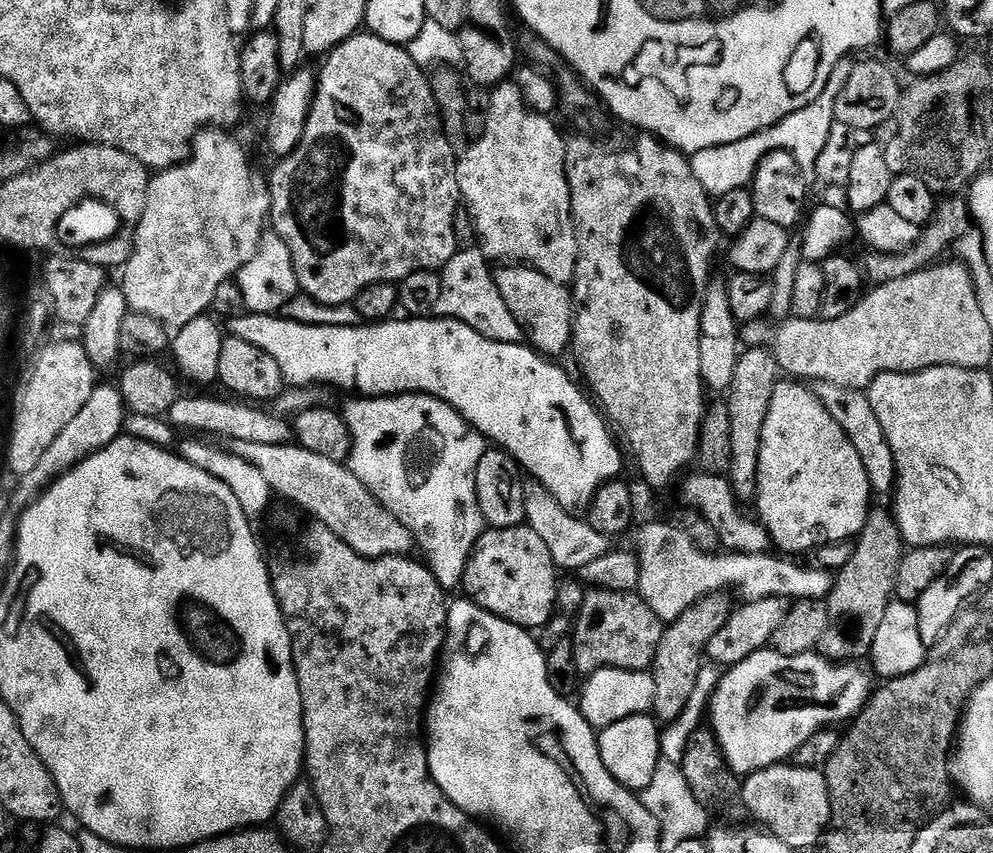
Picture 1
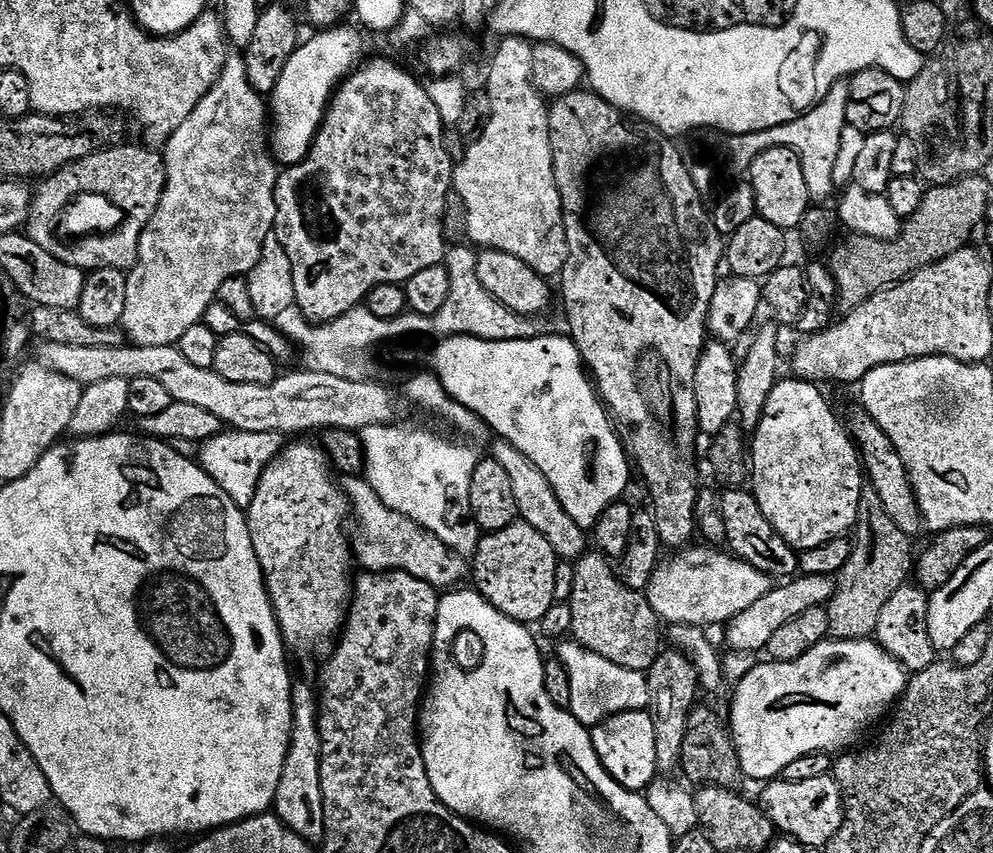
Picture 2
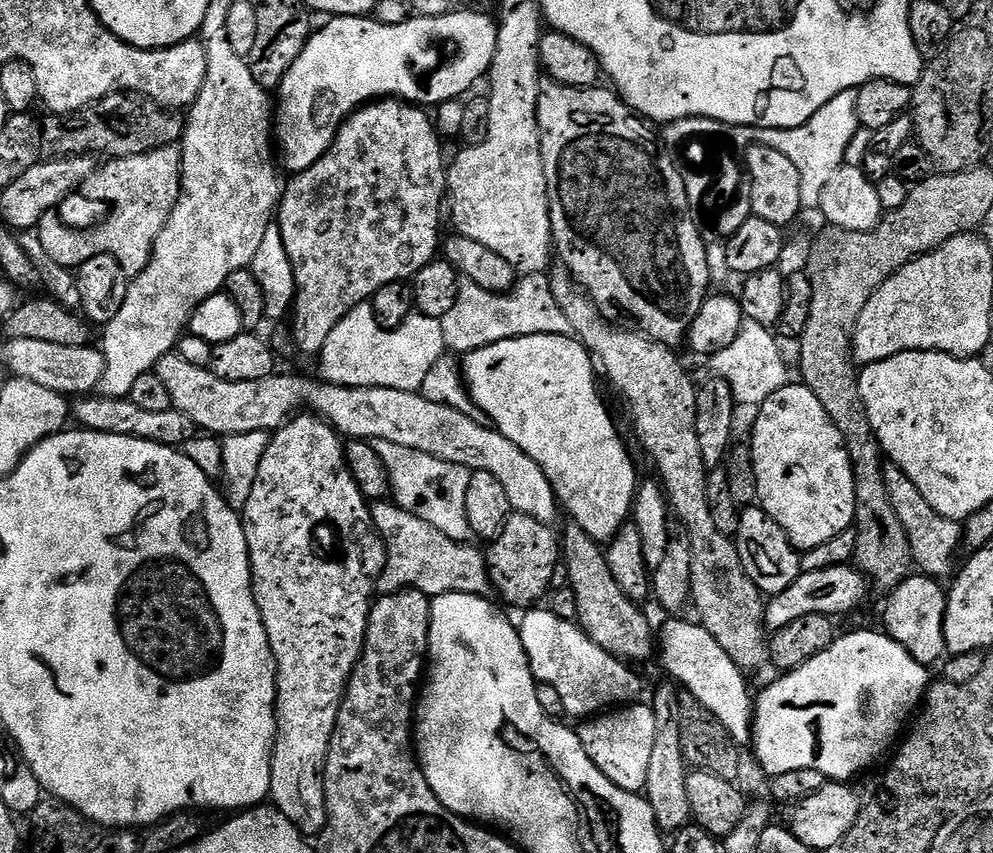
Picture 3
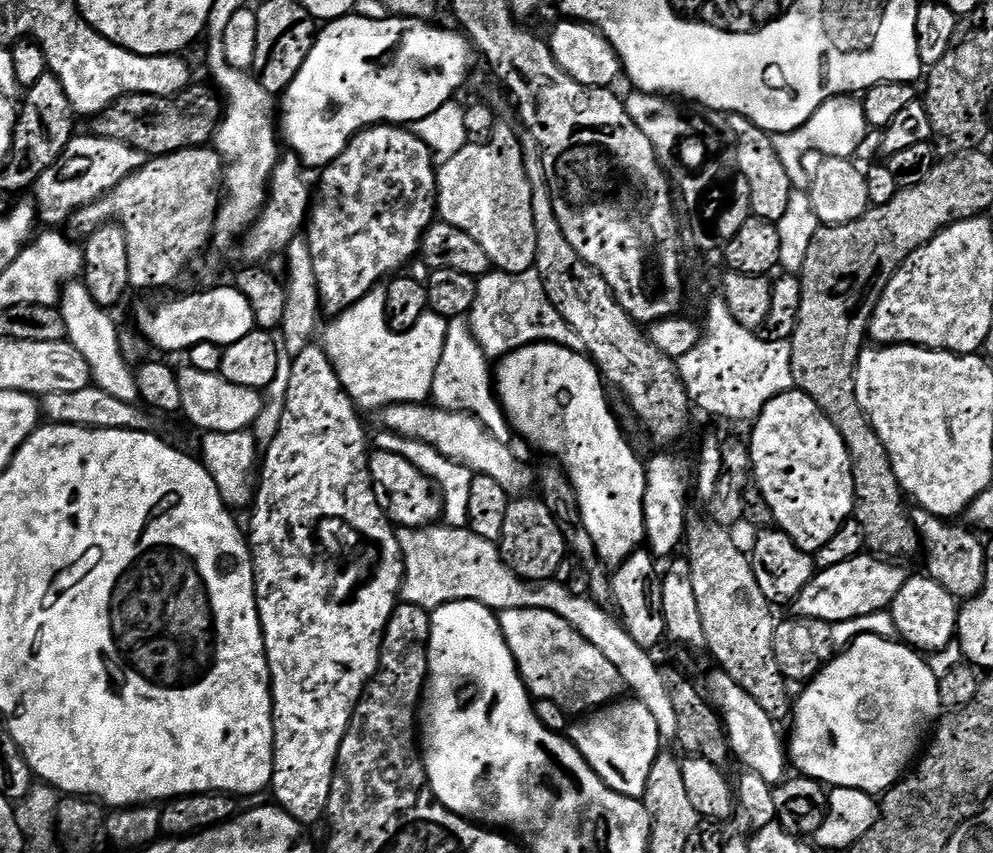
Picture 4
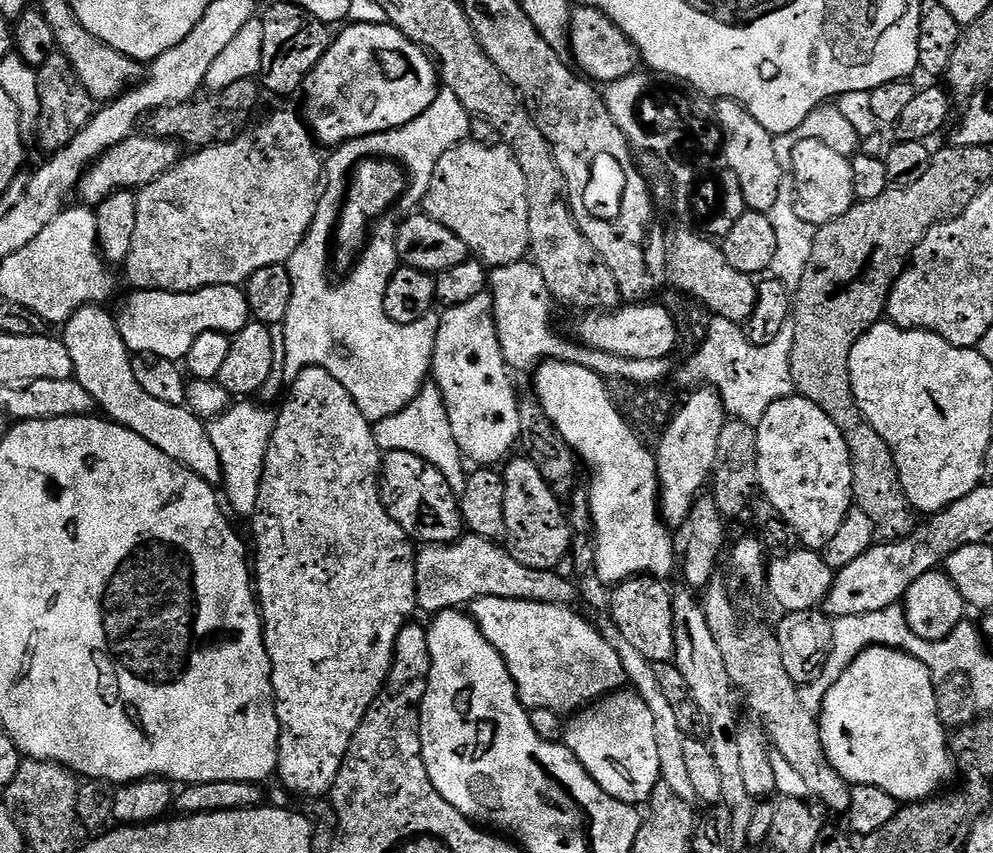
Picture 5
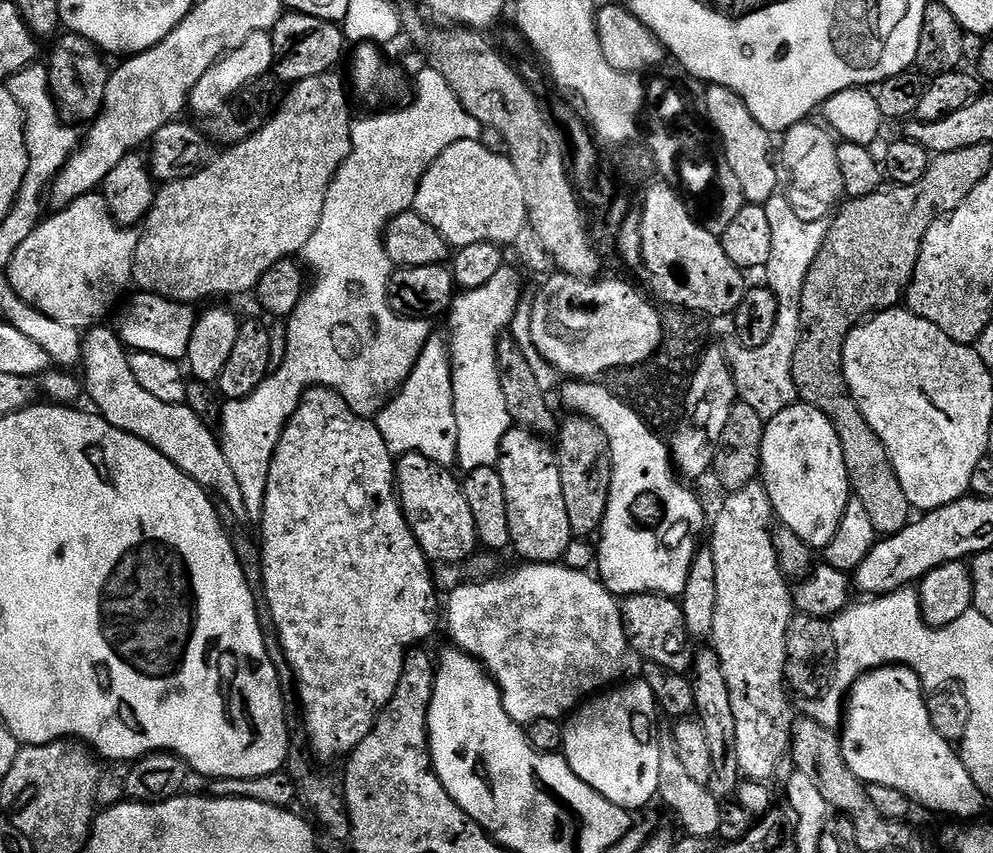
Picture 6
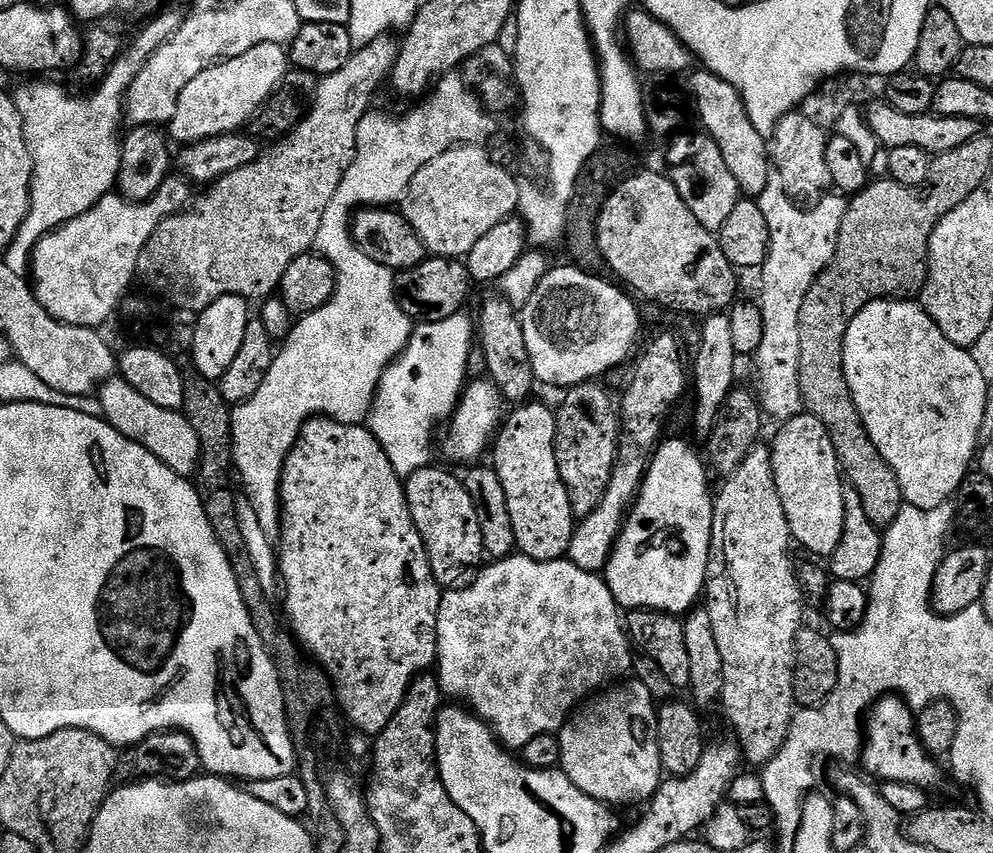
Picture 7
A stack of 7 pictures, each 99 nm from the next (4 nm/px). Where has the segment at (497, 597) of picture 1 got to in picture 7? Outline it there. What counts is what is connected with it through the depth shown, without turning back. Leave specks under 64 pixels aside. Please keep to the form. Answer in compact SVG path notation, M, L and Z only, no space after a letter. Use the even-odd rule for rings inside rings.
M525 402L513 407L509 416L507 413L491 445L490 464L496 469L498 478L502 478L502 490L506 493L517 551L534 561L550 562L563 559L567 555L576 519L555 457L556 413L552 408L548 409L546 405L536 403Z

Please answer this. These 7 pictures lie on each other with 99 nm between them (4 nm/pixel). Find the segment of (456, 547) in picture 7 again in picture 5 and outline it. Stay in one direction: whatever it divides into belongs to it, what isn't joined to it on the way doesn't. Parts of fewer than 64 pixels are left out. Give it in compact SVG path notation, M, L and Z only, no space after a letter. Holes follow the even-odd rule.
M394 450L383 453L380 462L380 501L386 506L390 518L402 526L409 540L417 545L453 544L465 531L464 519L460 516L460 502L457 493L452 491L450 482L430 462L410 454L406 450Z

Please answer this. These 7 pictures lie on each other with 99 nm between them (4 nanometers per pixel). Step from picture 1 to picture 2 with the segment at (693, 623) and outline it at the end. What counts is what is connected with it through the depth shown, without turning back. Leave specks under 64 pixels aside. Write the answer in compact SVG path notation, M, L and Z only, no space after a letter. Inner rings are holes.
M680 650L661 651L659 658L650 666L646 673L650 686L650 702L648 708L654 722L656 741L654 746L658 749L657 769L661 773L672 772L680 768L680 755L682 754L683 735L690 720L693 708L697 707L696 695L702 692L700 677L696 675L695 667L687 655Z

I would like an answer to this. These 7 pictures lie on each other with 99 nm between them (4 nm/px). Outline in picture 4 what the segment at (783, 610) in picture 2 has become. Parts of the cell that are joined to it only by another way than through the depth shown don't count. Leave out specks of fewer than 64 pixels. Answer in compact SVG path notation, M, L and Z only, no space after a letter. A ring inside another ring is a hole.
M861 554L850 562L840 563L839 566L819 569L811 582L802 590L802 594L798 594L798 598L794 601L795 615L805 620L825 620L827 624L834 625L838 622L846 622L850 618L862 618L866 614L891 609L898 590L902 590L910 575L909 569L899 568L896 564L899 563L889 562L875 554Z

